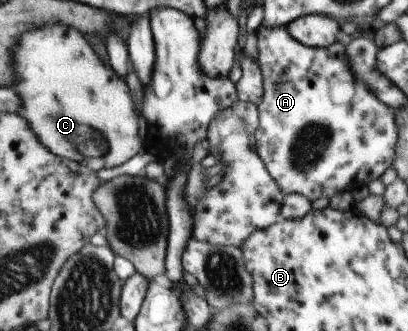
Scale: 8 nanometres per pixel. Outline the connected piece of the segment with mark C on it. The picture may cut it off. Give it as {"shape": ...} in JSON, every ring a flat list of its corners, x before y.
{"shape":[[52,24,34,32,28,32,16,48,16,90,24,98,23,109,19,112,25,116,37,132,40,140,56,155,76,160,84,167,90,164,89,171,99,168,120,166,140,150,144,140,139,136,139,115,130,100,126,84,114,76,114,72,98,60,88,42,72,28]]}

